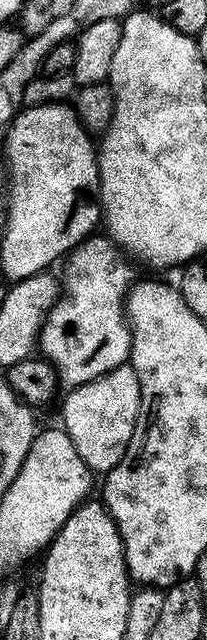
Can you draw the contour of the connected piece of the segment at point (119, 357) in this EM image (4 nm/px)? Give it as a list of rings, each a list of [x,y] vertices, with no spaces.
[[[90,235],[68,254],[69,274],[63,277],[63,292],[53,308],[45,315],[39,334],[39,353],[58,374],[63,375],[66,386],[86,385],[97,377],[122,368],[129,360],[129,327],[125,315],[125,298],[135,284],[130,262],[123,256],[120,245],[108,235]]]

